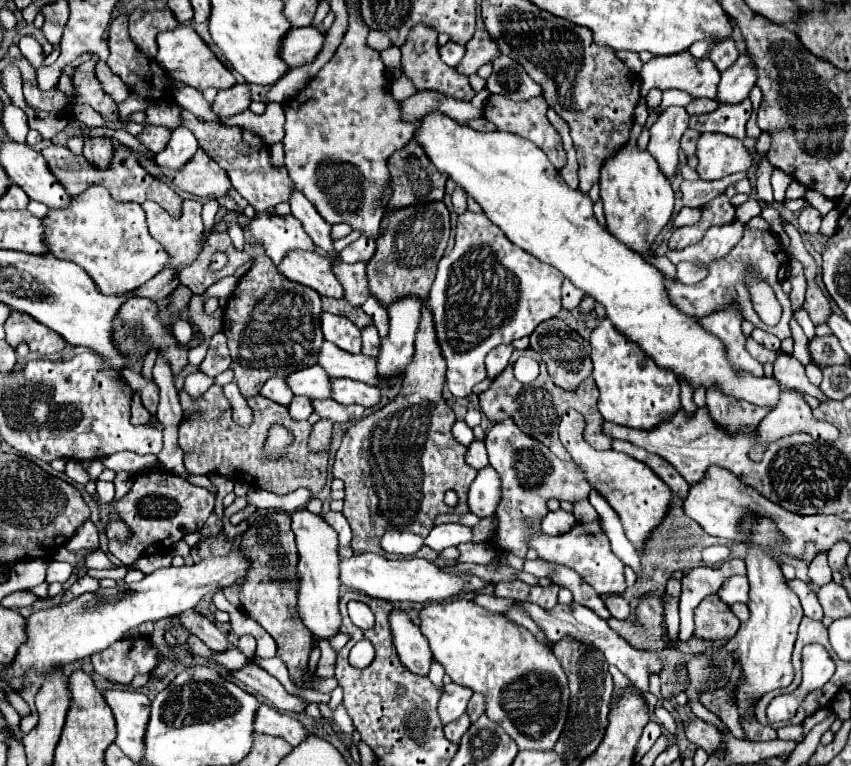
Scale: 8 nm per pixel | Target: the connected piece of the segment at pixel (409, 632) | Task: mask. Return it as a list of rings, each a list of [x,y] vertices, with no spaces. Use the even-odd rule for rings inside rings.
[[[393,609],[389,621],[393,631],[393,643],[397,647],[401,663],[409,671],[415,671],[415,675],[427,675],[433,663],[433,655],[419,627],[411,623],[409,613],[397,611],[397,609]]]

